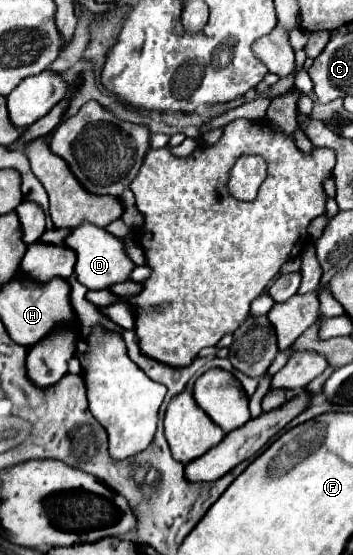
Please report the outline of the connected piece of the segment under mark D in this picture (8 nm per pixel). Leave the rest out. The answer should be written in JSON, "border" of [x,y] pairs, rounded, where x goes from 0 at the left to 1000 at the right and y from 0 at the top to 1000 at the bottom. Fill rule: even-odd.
{"border":[[[229,402],[224,409],[201,413],[201,420],[184,427],[184,445],[212,452],[218,474],[212,474],[212,495],[218,506],[235,510],[246,521],[309,521],[320,510],[360,506],[365,492],[377,488],[377,470],[354,459],[343,431],[326,423],[303,420],[297,413],[258,405],[258,402]]]}

